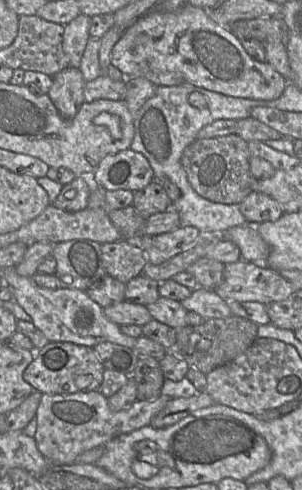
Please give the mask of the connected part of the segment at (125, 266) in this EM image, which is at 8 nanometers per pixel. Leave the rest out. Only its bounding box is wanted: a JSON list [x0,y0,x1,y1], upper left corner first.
[101,240,147,284]

